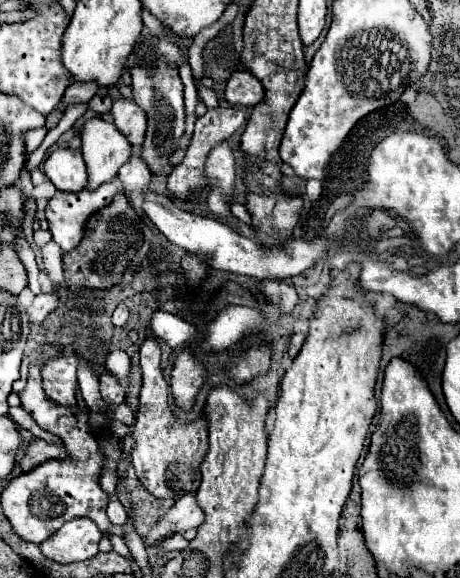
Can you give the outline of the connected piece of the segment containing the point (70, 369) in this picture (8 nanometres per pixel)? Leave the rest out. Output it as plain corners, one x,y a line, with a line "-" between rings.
64,354
56,360
50,360
42,368
44,392
50,400
62,406
76,404
76,368
78,358
74,354

